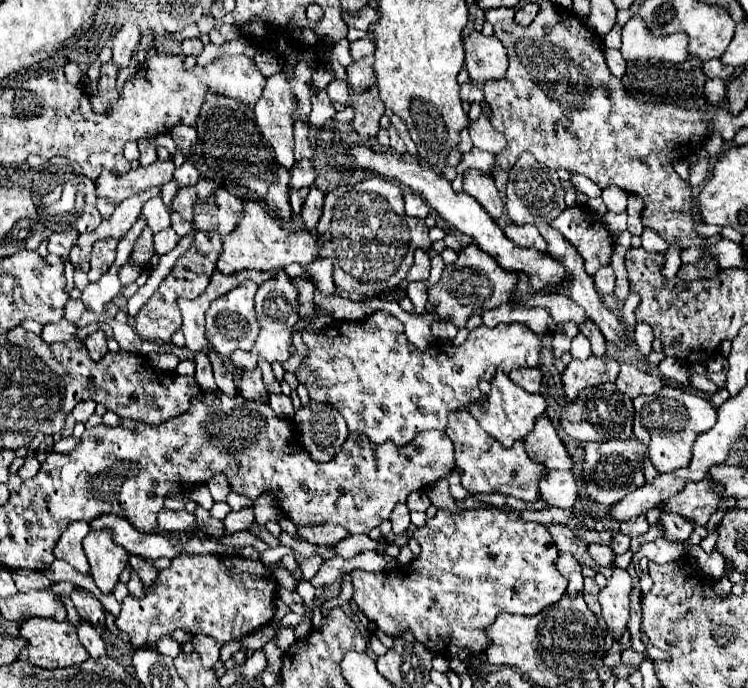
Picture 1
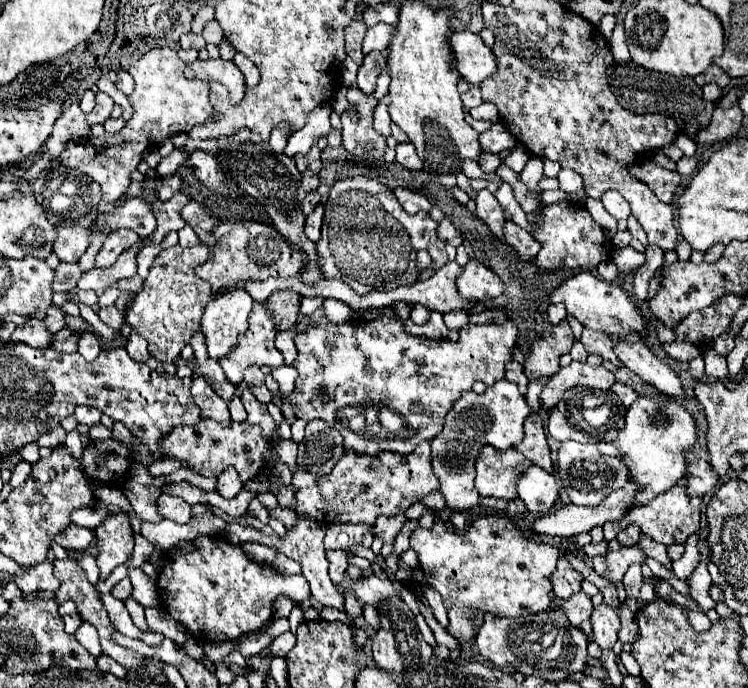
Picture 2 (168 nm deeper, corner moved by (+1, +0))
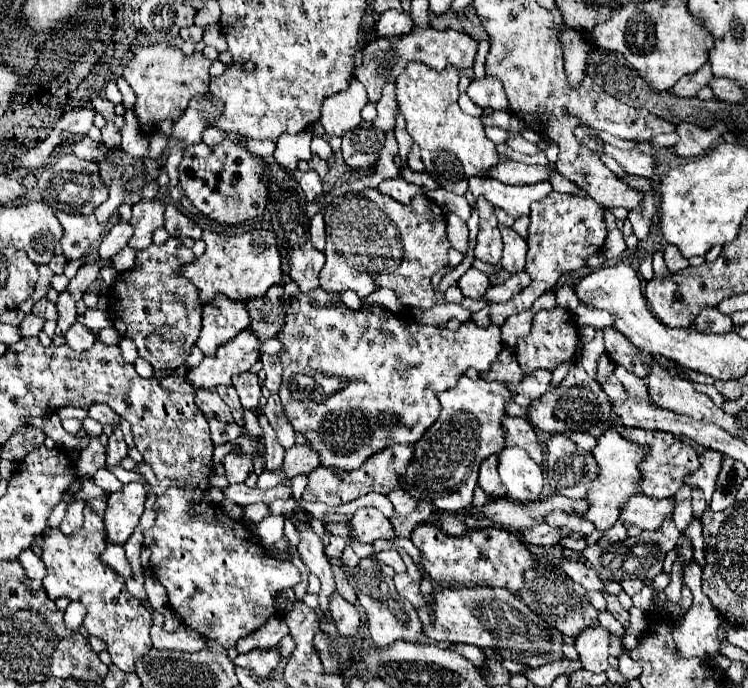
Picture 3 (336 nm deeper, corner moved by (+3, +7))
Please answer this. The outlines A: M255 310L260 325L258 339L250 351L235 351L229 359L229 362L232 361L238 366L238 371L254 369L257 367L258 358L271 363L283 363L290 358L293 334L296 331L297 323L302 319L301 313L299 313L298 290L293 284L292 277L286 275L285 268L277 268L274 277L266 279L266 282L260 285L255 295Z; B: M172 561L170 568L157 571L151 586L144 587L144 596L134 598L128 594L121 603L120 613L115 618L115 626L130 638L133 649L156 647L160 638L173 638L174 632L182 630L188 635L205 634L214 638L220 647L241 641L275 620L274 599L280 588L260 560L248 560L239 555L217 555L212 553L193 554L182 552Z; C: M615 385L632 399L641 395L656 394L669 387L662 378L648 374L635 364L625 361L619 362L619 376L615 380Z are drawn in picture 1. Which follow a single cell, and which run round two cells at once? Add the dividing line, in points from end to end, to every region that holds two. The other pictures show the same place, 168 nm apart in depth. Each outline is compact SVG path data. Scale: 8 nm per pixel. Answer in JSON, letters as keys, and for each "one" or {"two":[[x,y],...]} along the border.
{"A":"one","B":"one","C":"one"}

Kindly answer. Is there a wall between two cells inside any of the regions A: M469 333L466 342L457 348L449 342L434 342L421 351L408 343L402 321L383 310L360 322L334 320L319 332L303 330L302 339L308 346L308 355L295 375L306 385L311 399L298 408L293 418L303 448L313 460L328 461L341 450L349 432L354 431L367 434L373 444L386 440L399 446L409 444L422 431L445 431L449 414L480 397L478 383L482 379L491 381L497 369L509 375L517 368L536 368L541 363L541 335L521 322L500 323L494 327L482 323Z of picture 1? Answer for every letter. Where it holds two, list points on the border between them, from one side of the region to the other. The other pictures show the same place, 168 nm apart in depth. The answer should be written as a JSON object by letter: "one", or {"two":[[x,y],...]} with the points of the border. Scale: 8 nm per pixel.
{"A":{"two":[[311,399],[331,403],[345,420],[349,431]]}}

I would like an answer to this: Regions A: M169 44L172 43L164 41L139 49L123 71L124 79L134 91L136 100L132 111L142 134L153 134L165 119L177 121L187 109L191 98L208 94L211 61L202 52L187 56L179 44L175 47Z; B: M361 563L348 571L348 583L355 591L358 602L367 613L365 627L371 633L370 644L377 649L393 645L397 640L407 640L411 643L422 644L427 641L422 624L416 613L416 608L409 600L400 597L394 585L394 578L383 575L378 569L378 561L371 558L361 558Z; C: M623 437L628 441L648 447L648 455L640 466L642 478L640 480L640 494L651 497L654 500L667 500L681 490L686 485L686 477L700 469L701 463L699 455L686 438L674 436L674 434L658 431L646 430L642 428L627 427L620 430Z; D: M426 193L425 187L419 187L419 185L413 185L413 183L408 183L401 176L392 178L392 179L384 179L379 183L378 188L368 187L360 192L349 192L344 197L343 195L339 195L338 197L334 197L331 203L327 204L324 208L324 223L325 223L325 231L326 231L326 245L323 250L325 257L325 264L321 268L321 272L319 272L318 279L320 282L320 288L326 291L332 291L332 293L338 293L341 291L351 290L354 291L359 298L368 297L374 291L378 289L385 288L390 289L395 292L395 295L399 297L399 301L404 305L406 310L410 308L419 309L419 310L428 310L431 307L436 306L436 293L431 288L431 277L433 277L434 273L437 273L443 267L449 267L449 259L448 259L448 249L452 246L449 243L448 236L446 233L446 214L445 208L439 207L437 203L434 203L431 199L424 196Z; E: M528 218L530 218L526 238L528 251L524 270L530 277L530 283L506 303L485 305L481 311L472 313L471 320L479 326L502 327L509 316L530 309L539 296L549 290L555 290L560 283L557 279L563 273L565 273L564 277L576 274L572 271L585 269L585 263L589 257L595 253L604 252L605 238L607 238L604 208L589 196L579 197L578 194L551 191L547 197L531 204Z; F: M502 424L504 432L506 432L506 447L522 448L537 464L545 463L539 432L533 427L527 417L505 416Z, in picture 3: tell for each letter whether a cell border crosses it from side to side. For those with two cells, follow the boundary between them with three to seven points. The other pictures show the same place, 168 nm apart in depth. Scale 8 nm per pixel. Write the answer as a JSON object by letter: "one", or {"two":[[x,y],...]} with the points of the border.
{"A":"one","B":"one","C":"one","D":{"two":[[377,188],[404,204],[408,204],[415,196],[423,196]]},"E":"one","F":"one"}

